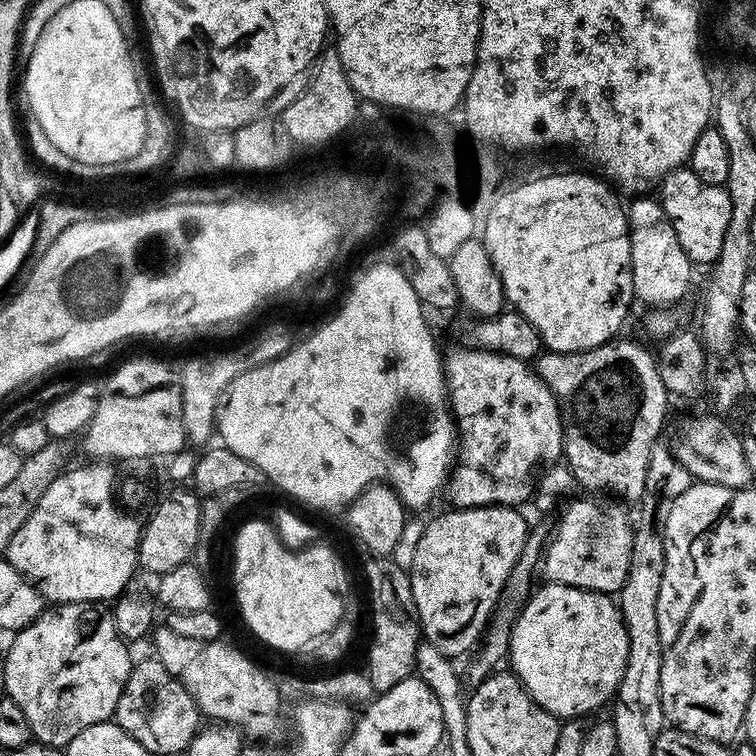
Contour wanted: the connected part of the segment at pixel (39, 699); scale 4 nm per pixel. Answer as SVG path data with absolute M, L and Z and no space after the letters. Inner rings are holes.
M92 602L87 604L56 604L41 612L39 618L33 624L26 626L21 632L15 633L11 637L12 645L9 646L8 657L4 660L4 688L8 691L5 693L7 699L13 700L18 706L18 710L22 710L22 714L26 714L26 722L30 722L30 730L33 737L48 748L67 749L69 742L74 738L78 738L78 734L82 734L82 730L86 730L95 724L109 723L116 715L118 698L122 698L128 676L132 672L134 657L128 653L129 645L116 629L113 613L108 610L103 612L100 608L103 607L97 606Z

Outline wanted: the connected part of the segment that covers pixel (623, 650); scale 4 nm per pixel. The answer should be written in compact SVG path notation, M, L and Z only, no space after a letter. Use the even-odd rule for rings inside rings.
M555 582L543 586L545 588L537 587L528 597L527 606L514 622L507 659L511 671L522 681L538 706L558 718L584 718L588 716L587 712L596 712L604 703L607 705L622 682L627 656L627 631L623 618L611 595L587 592L585 588L572 588L568 584Z

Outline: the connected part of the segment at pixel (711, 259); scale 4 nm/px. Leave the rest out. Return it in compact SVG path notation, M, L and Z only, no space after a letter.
M685 166L663 177L659 188L658 199L674 226L674 234L678 234L678 242L682 242L682 250L686 250L693 265L715 264L722 250L722 238L726 238L726 226L730 226L730 194L727 187L702 182L691 167Z

